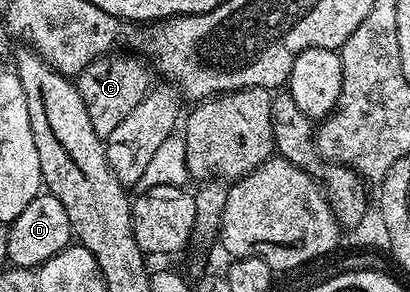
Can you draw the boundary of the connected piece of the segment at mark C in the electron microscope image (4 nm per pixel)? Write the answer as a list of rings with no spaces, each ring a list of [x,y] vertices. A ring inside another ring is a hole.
[[[119,55],[98,56],[96,60],[89,62],[77,77],[77,87],[81,94],[81,102],[85,102],[89,112],[89,122],[93,122],[96,134],[104,138],[113,134],[113,130],[117,130],[121,122],[125,122],[125,114],[129,114],[129,110],[143,100],[153,82],[148,65],[138,55]]]

